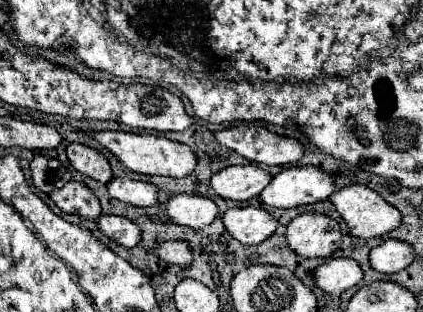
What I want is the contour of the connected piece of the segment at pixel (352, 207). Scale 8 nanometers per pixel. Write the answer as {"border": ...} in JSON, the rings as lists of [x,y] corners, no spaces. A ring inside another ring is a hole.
{"border":[[[348,185],[330,195],[332,205],[346,221],[350,235],[360,239],[382,237],[400,225],[400,211],[364,185]]]}

